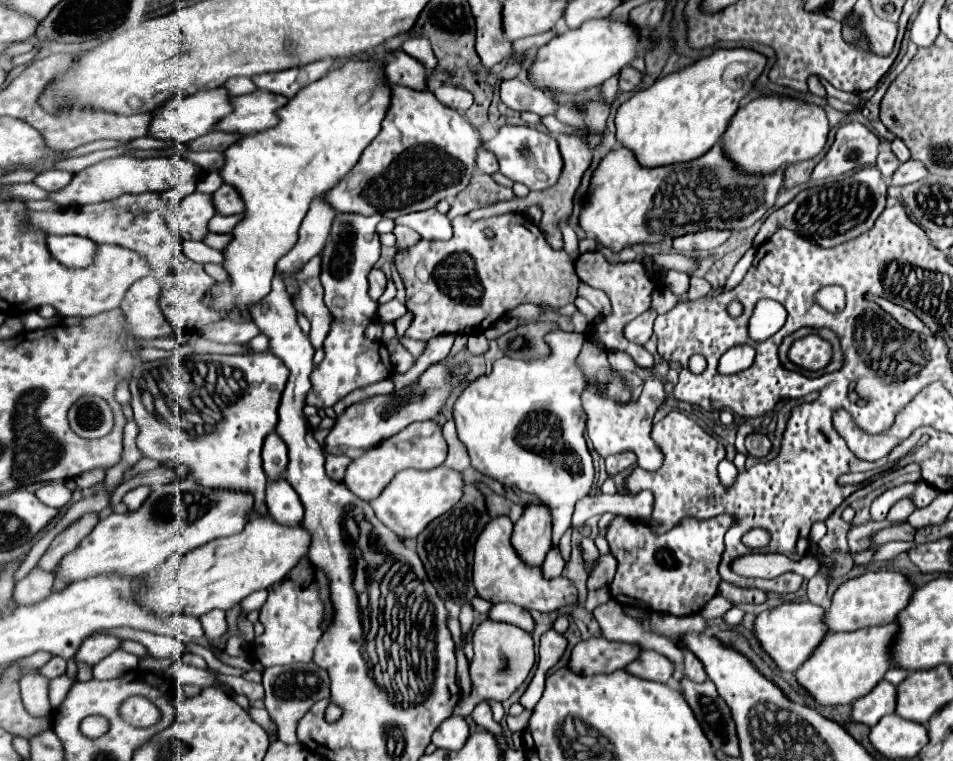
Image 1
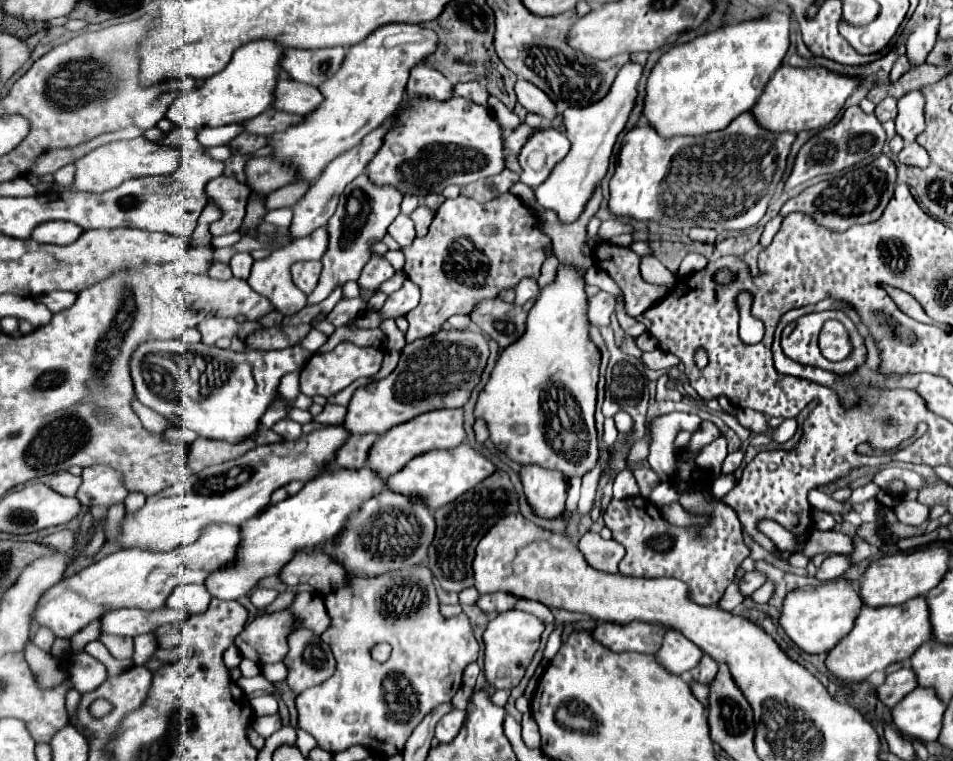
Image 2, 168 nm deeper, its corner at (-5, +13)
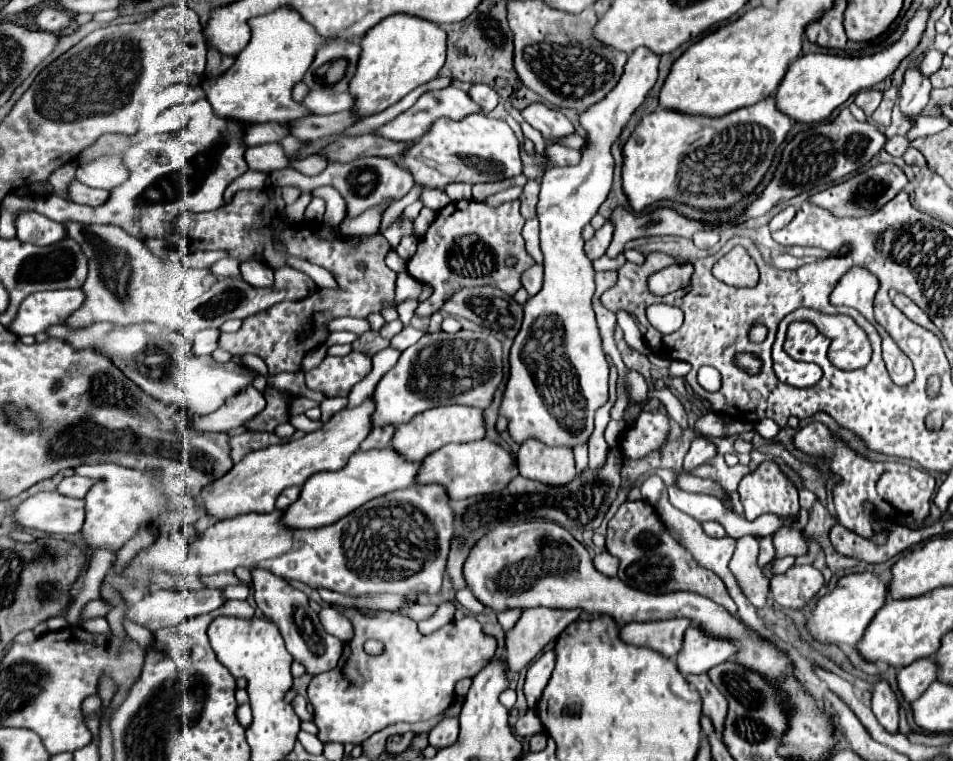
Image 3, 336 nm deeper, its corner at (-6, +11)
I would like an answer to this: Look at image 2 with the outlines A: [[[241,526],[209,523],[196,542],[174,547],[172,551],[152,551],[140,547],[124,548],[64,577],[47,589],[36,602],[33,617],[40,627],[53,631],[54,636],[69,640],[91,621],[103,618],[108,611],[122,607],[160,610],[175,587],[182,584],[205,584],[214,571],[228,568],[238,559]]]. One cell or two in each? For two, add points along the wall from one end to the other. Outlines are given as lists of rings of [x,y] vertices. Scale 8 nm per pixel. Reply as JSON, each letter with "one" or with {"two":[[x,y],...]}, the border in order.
{"A":"one"}

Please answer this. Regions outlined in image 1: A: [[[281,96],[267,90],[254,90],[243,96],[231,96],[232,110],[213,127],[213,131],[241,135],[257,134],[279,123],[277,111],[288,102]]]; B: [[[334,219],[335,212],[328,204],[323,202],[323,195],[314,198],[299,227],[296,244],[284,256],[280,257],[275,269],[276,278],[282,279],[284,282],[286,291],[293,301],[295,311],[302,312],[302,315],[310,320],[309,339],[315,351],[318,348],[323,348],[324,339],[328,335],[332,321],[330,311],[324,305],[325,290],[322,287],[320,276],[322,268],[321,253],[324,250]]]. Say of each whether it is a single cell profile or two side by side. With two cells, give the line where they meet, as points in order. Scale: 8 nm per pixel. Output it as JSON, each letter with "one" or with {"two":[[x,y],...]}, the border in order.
{"A":"one","B":{"two":[[320,254],[314,255],[296,274],[297,290],[292,300]]}}

